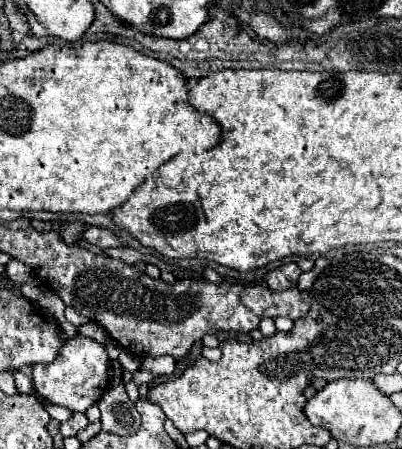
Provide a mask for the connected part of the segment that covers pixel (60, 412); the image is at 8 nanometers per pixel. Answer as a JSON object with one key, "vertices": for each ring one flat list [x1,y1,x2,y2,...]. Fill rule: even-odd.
{"vertices":[[50,404,46,405,45,409,48,411,52,419,56,419,60,423,67,421,70,417,72,417,72,411,62,406]]}

